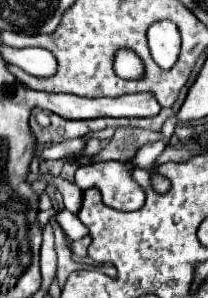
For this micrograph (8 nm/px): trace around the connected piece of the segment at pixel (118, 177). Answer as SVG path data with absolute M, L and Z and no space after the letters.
M92 163L78 167L76 185L80 189L98 187L106 199L106 205L118 211L134 211L144 205L144 191L134 183L130 163Z

